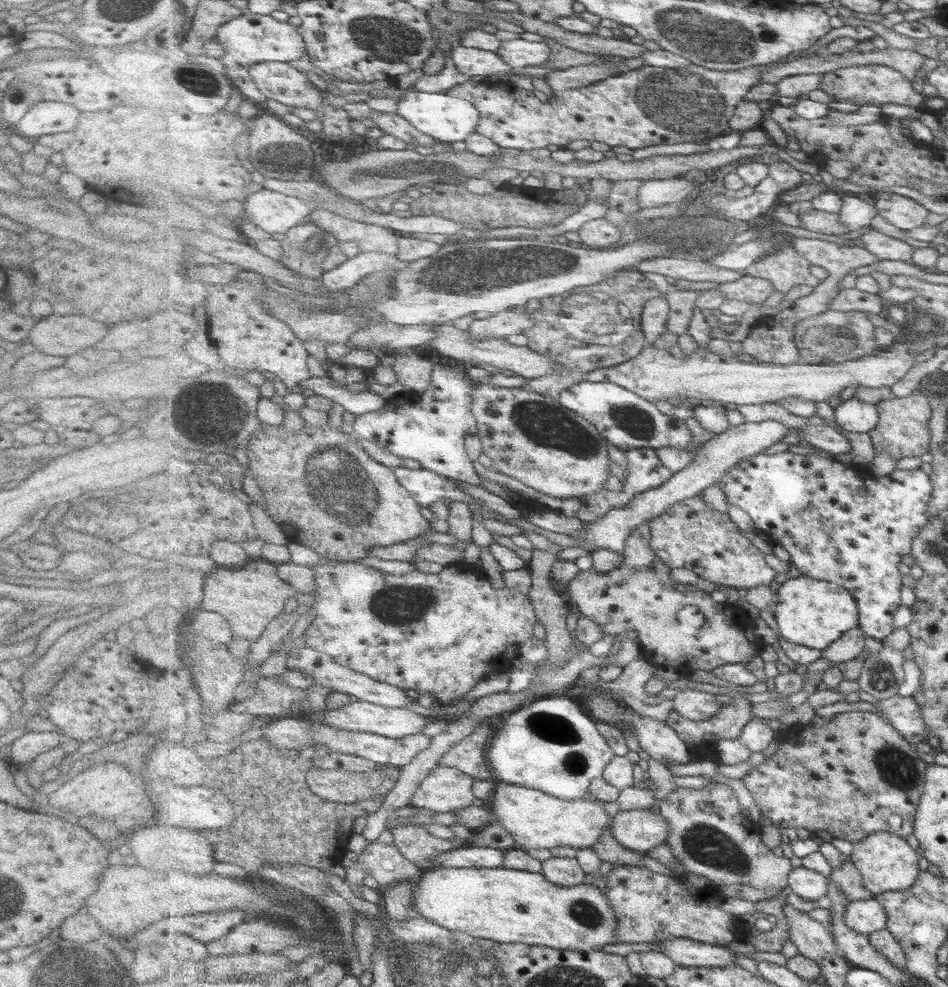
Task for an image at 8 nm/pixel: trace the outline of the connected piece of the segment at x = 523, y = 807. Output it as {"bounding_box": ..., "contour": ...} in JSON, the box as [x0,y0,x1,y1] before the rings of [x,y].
{"bounding_box":[487,782,615,849],"contour":[[[502,782],[487,801],[487,805],[501,824],[516,839],[518,849],[570,846],[577,849],[593,847],[610,827],[613,830],[615,816],[606,813],[604,802],[582,798],[562,800],[545,791]]]}

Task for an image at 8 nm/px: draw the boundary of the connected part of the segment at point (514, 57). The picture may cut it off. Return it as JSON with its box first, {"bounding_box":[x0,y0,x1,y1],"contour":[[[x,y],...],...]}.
{"bounding_box":[499,38,552,68],"contour":[[[524,38],[504,41],[499,55],[512,68],[538,66],[550,60],[552,48],[545,42],[530,42]]]}

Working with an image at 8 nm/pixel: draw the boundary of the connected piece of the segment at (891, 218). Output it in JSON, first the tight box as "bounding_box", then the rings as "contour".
{"bounding_box":[873,192,931,234],"contour":[[[893,192],[877,193],[873,197],[879,214],[890,222],[892,231],[903,234],[926,226],[931,212],[920,202]]]}

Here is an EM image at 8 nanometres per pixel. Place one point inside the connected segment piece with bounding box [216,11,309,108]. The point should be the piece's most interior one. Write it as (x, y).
(253, 38)

